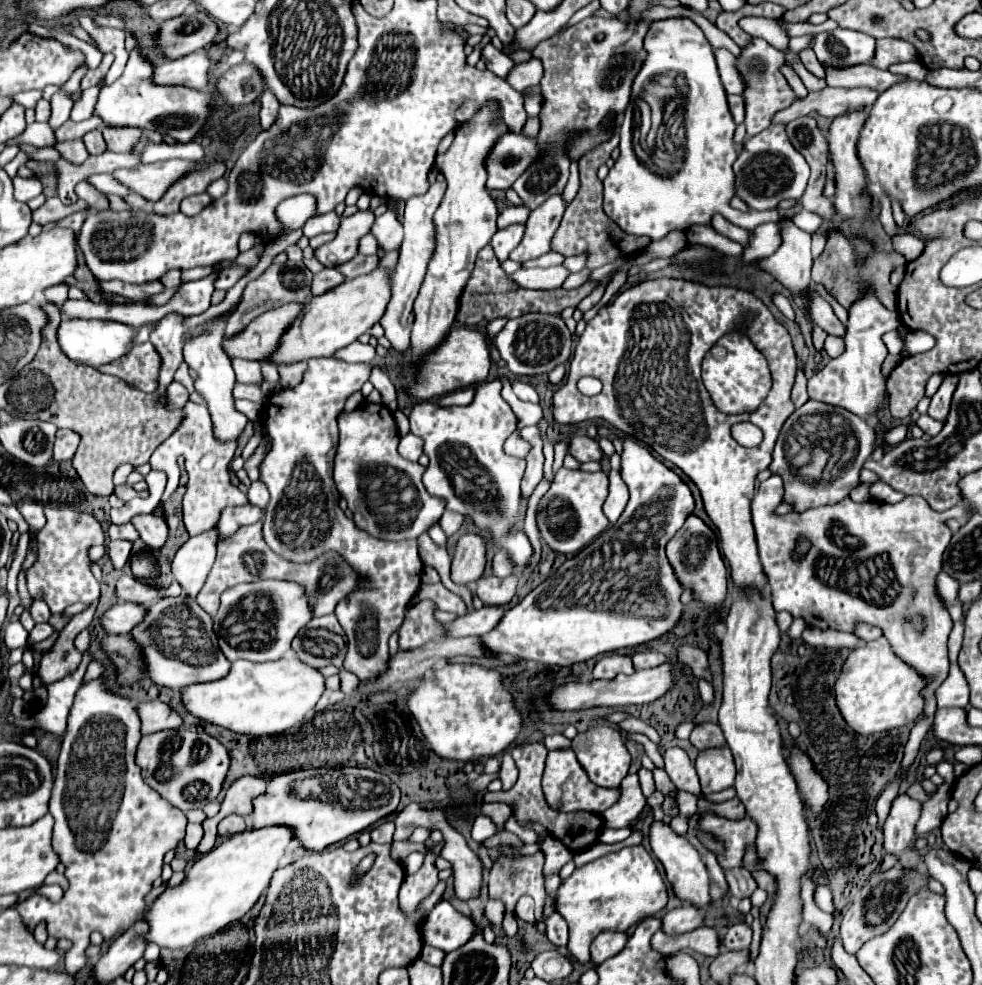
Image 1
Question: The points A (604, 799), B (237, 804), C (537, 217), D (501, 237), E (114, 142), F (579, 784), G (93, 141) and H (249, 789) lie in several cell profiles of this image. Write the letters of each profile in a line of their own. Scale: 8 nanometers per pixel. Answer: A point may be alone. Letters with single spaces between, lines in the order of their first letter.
A F
B H
C
D
E
G

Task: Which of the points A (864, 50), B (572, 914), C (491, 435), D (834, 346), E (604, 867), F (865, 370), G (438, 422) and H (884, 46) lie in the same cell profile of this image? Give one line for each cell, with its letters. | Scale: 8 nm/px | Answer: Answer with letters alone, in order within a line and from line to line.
A
B E
C G
D
F
H

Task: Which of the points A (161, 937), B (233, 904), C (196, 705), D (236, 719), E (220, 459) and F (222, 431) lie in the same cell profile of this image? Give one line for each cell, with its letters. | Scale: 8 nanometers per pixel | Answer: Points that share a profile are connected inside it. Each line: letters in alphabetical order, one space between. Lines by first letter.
A B
C D
E
F

